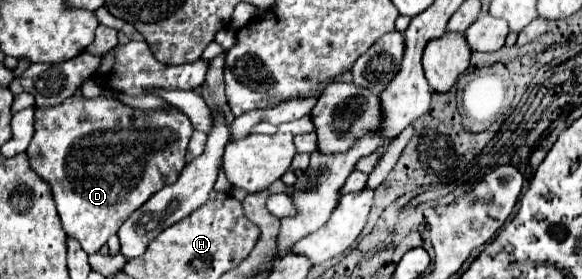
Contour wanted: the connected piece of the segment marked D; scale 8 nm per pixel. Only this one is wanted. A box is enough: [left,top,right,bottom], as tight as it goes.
[27,95,193,253]

